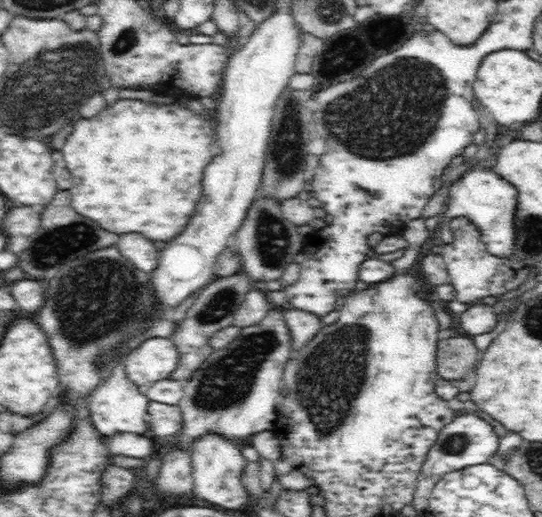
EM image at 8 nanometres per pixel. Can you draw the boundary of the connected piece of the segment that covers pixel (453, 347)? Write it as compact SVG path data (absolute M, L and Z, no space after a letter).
M468 336L441 339L437 343L437 375L442 379L462 379L478 363L480 352Z

